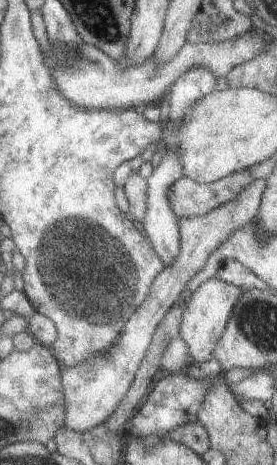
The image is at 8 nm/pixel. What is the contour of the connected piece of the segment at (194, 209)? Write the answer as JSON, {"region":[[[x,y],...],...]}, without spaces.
{"region":[[[248,168],[235,171],[212,183],[198,183],[182,176],[171,185],[169,201],[178,219],[204,215],[231,202],[231,199],[237,199],[237,195],[254,181]]]}

